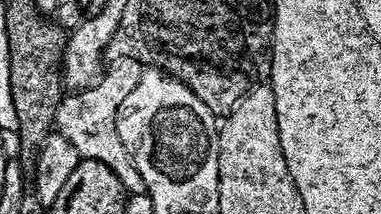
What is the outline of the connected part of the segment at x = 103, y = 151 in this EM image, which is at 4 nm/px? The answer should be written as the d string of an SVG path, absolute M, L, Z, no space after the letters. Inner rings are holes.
M117 58L107 63L100 77L84 90L68 92L61 97L56 109L55 129L80 153L81 158L98 160L110 168L122 180L128 194L145 193L142 176L138 176L138 168L134 168L132 158L126 152L122 140L118 136L116 117L118 108L126 96L130 96L134 84L140 79L141 63L133 58Z

